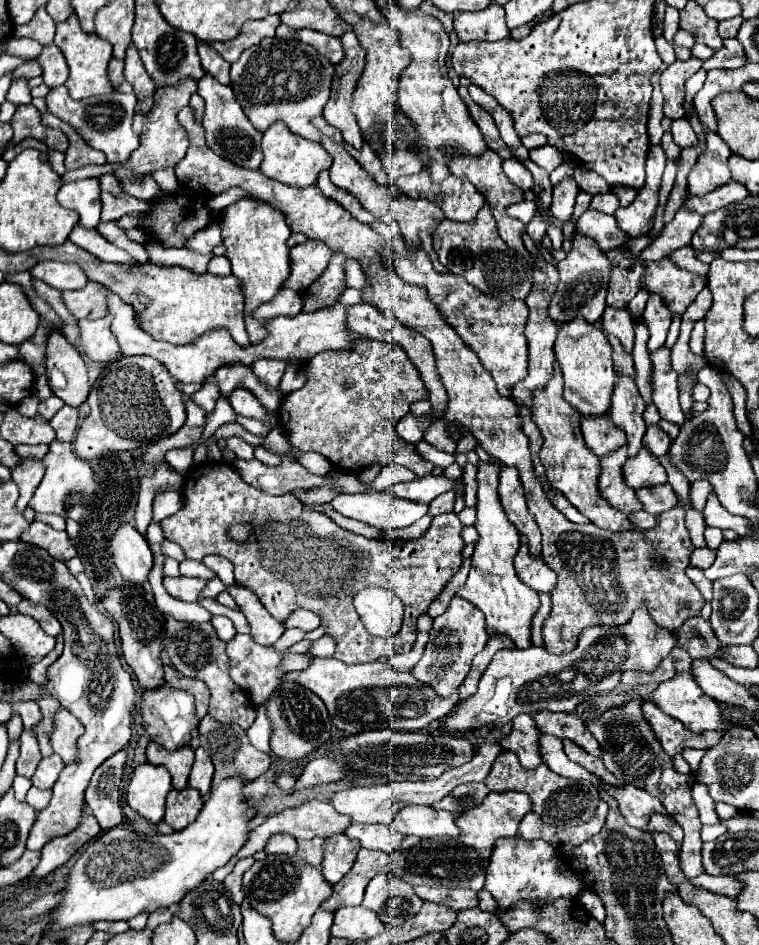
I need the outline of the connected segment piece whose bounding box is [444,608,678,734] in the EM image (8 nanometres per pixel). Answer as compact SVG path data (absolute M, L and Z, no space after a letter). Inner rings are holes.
M638 608L630 622L622 626L590 626L580 632L578 646L572 652L566 654L550 654L544 646L530 646L526 650L500 650L486 672L482 674L478 682L478 690L474 696L458 702L452 712L444 718L444 732L448 734L458 734L458 732L468 732L474 730L476 726L488 726L494 722L508 724L516 714L536 714L540 710L552 710L552 712L572 712L576 706L588 702L594 694L600 692L610 692L620 684L620 676L626 670L638 670L638 672L654 672L664 658L670 656L672 648L678 644L674 632L658 626L652 616L648 614L646 608Z

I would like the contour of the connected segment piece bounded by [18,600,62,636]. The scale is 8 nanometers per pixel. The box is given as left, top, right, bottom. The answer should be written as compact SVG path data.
M22 600L22 602L18 604L18 610L20 610L22 614L26 614L26 616L32 616L32 618L42 626L42 630L44 630L46 634L50 634L50 636L58 636L58 634L60 634L62 626L60 626L60 622L56 620L56 616L54 616L46 606L42 606L42 604L32 604L32 602L28 602L28 600Z

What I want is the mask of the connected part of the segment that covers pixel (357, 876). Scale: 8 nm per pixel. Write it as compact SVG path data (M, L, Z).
M360 850L358 858L352 866L352 870L338 882L332 886L332 896L328 900L322 902L322 908L326 910L338 910L342 906L358 906L364 898L364 890L368 886L368 882L378 874L378 872L386 872L386 864L380 862L382 860L382 852L368 852L368 850Z

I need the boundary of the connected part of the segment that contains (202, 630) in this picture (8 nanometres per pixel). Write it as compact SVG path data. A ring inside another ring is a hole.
M168 618L168 626L166 626L166 652L172 660L172 664L176 666L176 670L188 678L198 678L202 680L208 688L210 688L210 708L208 714L212 718L216 718L218 722L224 724L238 724L244 730L248 730L256 718L256 710L252 700L248 698L248 694L236 686L228 674L230 670L230 662L226 656L226 642L222 642L212 624L188 624L188 622L176 622L174 618ZM170 632L170 636L168 636Z

